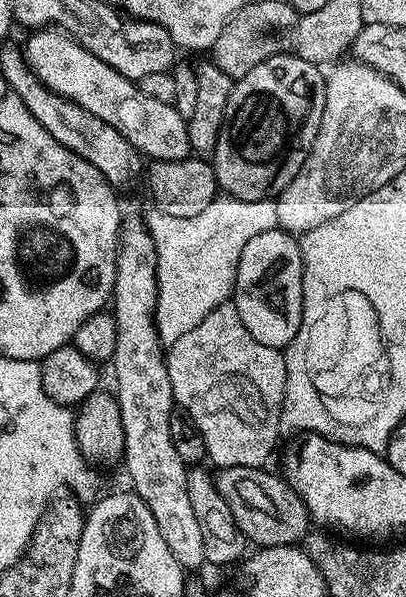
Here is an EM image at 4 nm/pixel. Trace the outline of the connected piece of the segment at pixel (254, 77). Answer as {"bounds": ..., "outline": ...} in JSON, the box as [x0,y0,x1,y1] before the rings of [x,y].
{"bounds":[213,54,325,202],"outline":[[[294,54],[265,58],[265,62],[253,66],[249,74],[238,77],[232,83],[213,157],[216,185],[226,195],[257,202],[278,197],[285,186],[289,186],[291,179],[301,170],[307,152],[313,146],[313,138],[317,138],[323,113],[324,83],[325,76],[320,65],[305,62],[305,58]]]}

